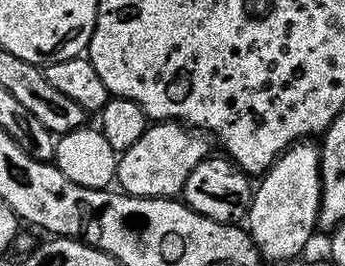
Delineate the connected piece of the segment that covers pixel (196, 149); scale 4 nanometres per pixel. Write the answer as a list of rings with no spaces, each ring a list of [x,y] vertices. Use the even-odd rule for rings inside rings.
[[[177,121],[148,124],[145,135],[141,135],[141,139],[137,139],[129,151],[118,154],[115,173],[118,188],[130,197],[178,198],[193,167],[208,156],[209,150],[202,139],[198,132],[188,131]]]

